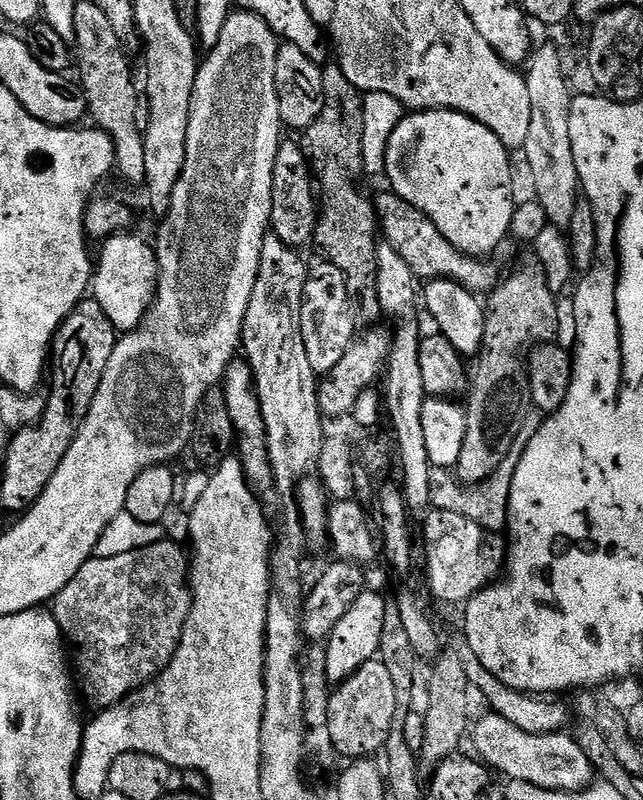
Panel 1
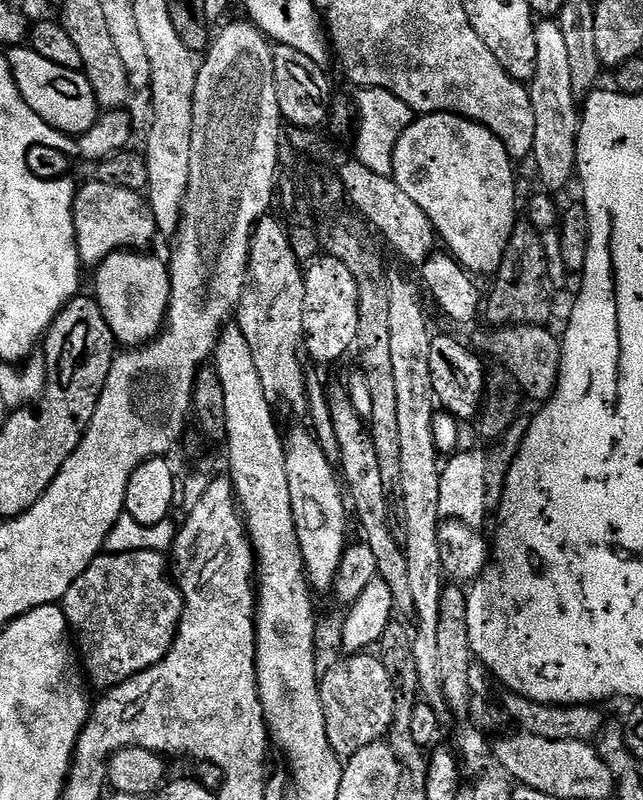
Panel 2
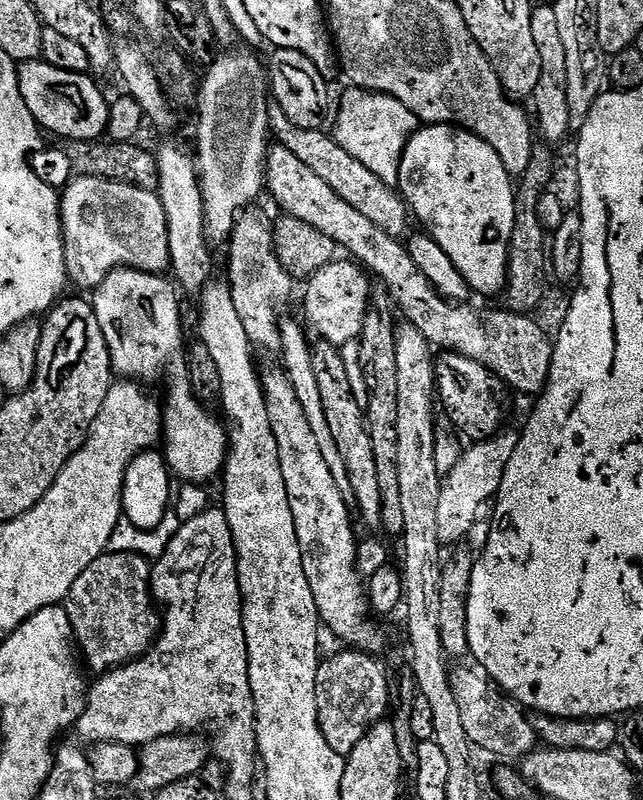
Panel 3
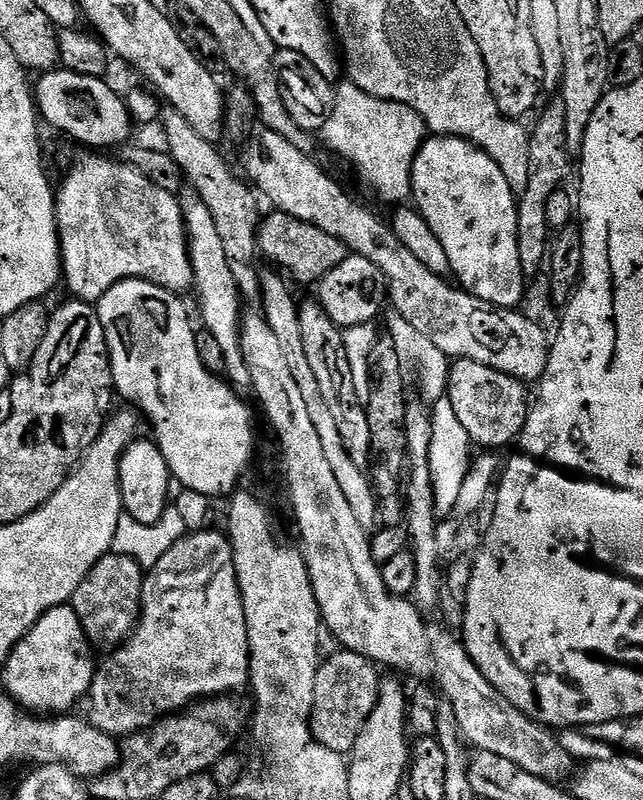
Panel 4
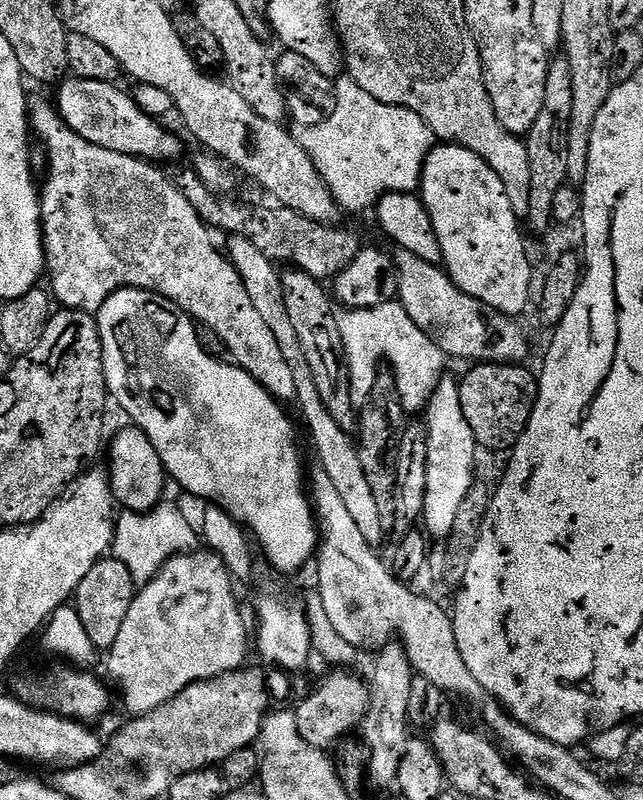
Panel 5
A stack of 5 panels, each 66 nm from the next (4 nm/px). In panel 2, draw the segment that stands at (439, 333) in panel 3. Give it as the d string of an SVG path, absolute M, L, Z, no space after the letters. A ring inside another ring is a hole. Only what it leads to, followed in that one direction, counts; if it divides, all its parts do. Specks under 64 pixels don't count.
M513 324L488 330L480 340L479 351L485 357L493 356L503 371L520 383L521 393L532 400L547 402L556 393L556 384L560 381L560 349L561 341L547 327L538 324Z

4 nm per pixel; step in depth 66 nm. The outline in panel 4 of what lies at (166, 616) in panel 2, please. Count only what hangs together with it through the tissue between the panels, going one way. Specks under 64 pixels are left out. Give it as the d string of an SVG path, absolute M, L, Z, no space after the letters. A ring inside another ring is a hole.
M111 551L92 567L86 578L82 578L70 603L74 614L78 614L78 622L82 624L82 630L93 649L115 650L131 636L140 617L145 575L145 569L141 568L133 556Z

